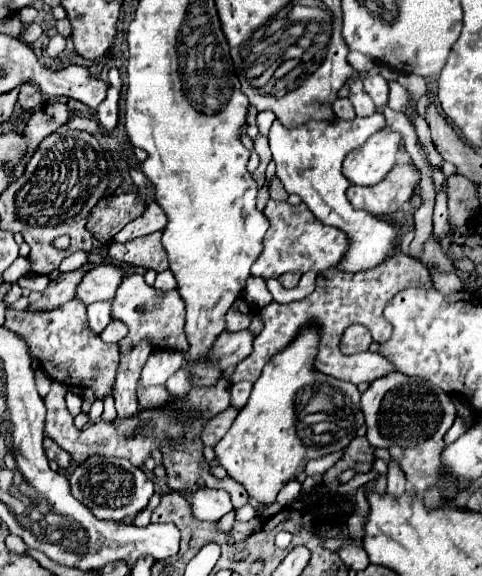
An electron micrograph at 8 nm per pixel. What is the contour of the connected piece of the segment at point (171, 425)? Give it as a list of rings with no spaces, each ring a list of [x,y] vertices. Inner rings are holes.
[[[221,376],[217,384],[213,386],[193,386],[185,396],[173,396],[165,406],[157,408],[145,408],[139,410],[133,416],[127,418],[115,418],[111,422],[99,420],[83,430],[75,428],[73,416],[69,414],[65,406],[65,394],[67,386],[61,382],[53,382],[49,394],[45,396],[47,406],[47,420],[45,420],[45,434],[51,436],[63,450],[67,450],[73,458],[73,464],[83,464],[89,456],[101,454],[101,456],[119,456],[127,458],[135,466],[143,466],[147,458],[151,458],[153,450],[163,448],[163,444],[169,444],[171,448],[179,448],[181,442],[191,442],[195,438],[201,438],[203,426],[223,410],[231,406],[231,384]]]

